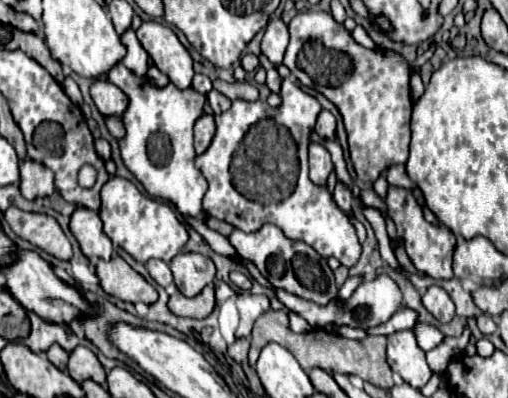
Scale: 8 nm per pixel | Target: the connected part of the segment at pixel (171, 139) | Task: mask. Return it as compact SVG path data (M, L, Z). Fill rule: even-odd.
M117 63L107 73L107 79L129 97L129 105L123 113L125 137L119 139L119 153L125 167L151 197L169 201L183 217L199 217L207 181L195 167L193 125L203 115L205 95L191 87L181 91L173 83L163 89L153 87L147 77L137 77L123 63Z

